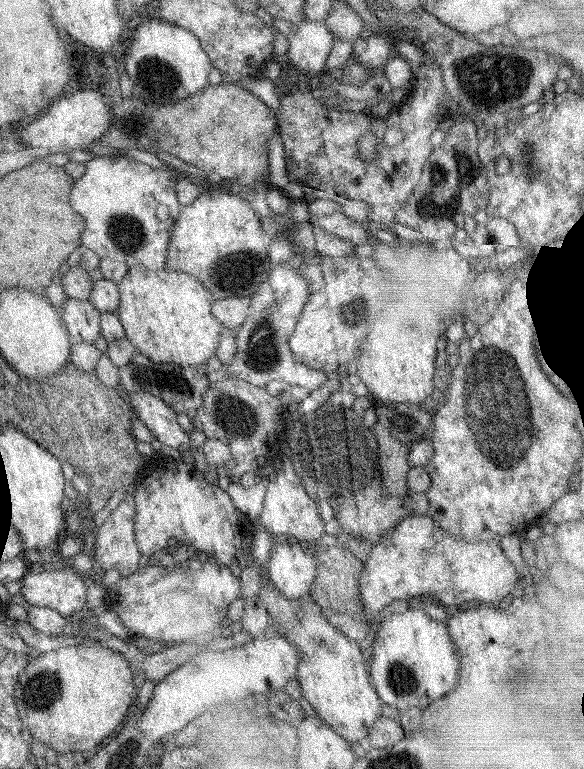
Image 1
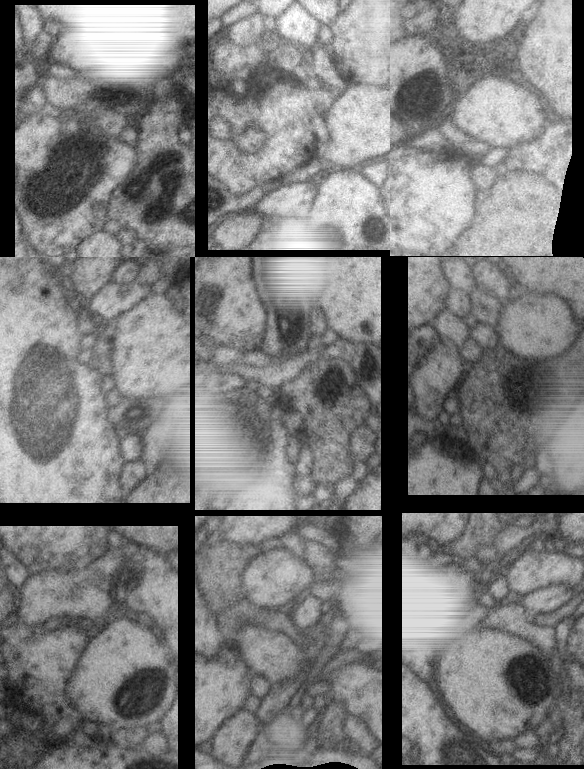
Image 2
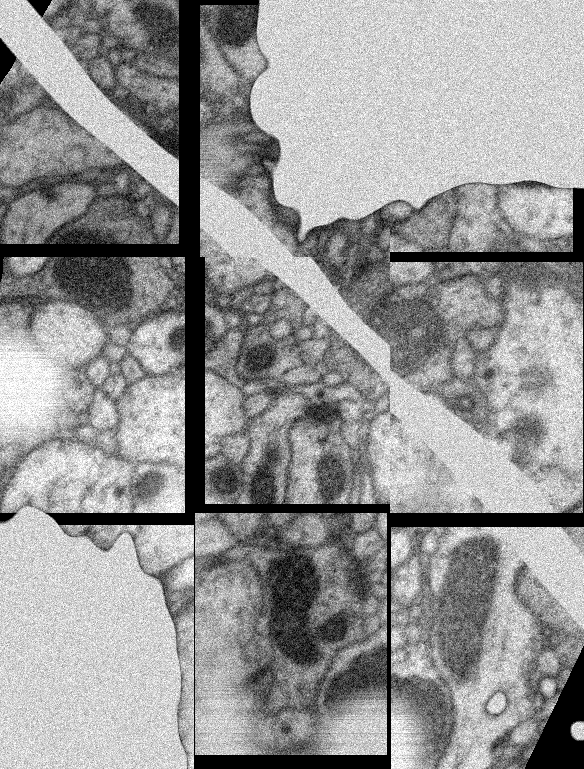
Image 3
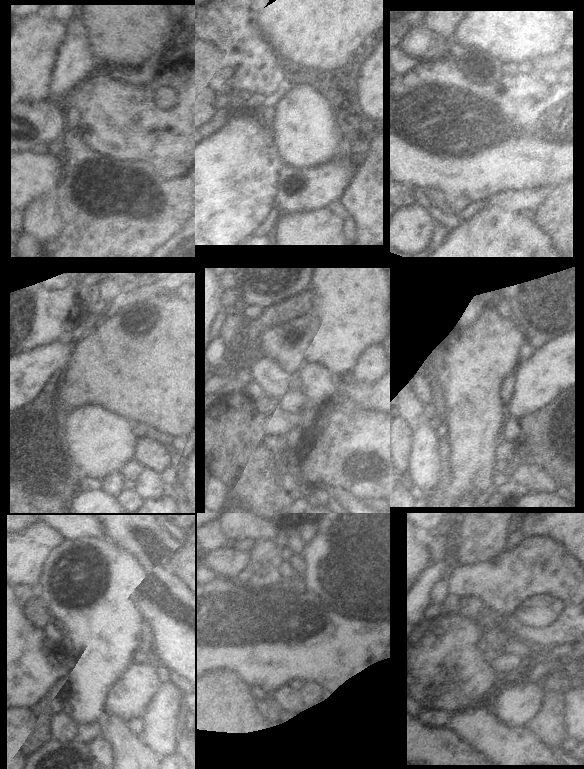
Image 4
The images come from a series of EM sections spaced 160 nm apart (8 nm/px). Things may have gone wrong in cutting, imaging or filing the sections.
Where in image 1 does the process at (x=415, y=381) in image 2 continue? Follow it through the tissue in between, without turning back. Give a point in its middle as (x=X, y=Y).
(x=159, y=422)

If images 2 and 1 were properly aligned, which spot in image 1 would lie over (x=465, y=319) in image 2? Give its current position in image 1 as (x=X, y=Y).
(x=111, y=335)

